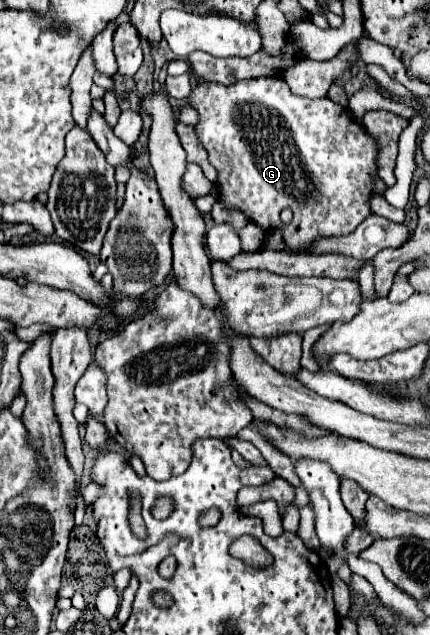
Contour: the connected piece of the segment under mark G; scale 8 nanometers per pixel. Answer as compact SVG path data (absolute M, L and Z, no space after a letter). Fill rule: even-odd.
M265 76L265 78L253 78L253 80L241 80L241 82L235 82L231 86L223 86L223 84L215 84L215 82L201 82L197 84L191 94L187 96L187 102L197 110L199 114L199 120L195 124L195 134L197 134L197 140L199 144L207 150L207 160L209 164L217 170L217 180L215 180L215 186L217 186L217 200L227 208L227 210L237 210L241 214L247 216L249 222L257 224L263 232L269 232L269 230L281 230L283 232L283 242L287 244L287 248L291 250L303 250L303 248L309 248L315 238L323 236L323 238L331 238L331 236L343 236L343 234L349 234L353 232L367 216L371 216L371 198L377 194L375 192L375 174L377 174L377 152L379 152L379 146L377 146L377 140L351 116L349 108L345 106L339 106L335 102L331 102L329 98L319 98L319 100L311 100L311 98L301 98L301 96L295 96L283 78L277 78L277 76ZM283 208L289 208L293 212L293 220L289 224L283 224L279 220L279 214Z

